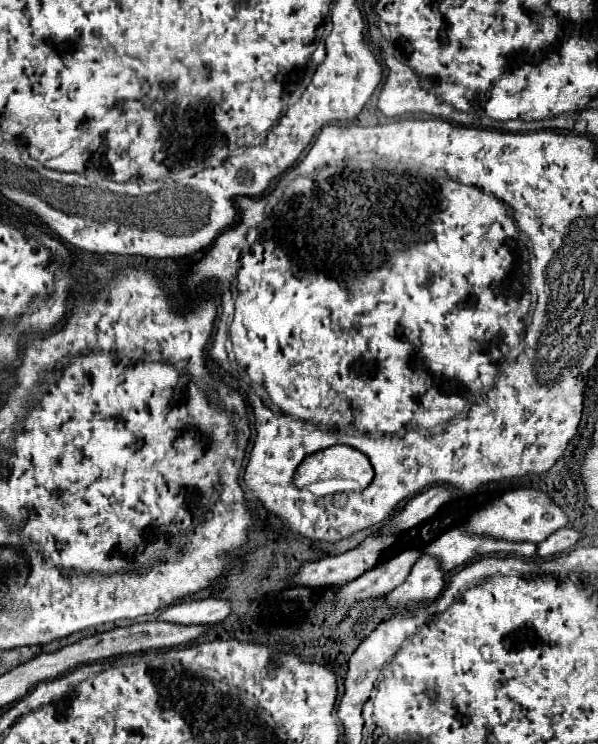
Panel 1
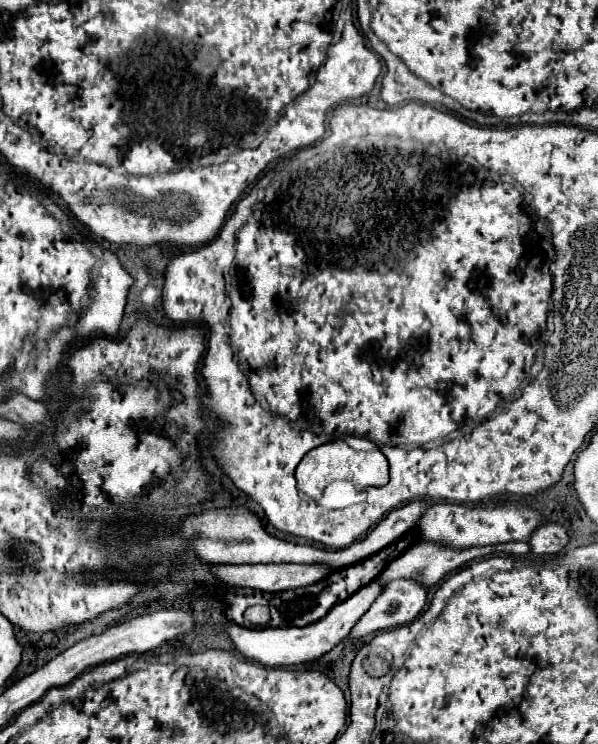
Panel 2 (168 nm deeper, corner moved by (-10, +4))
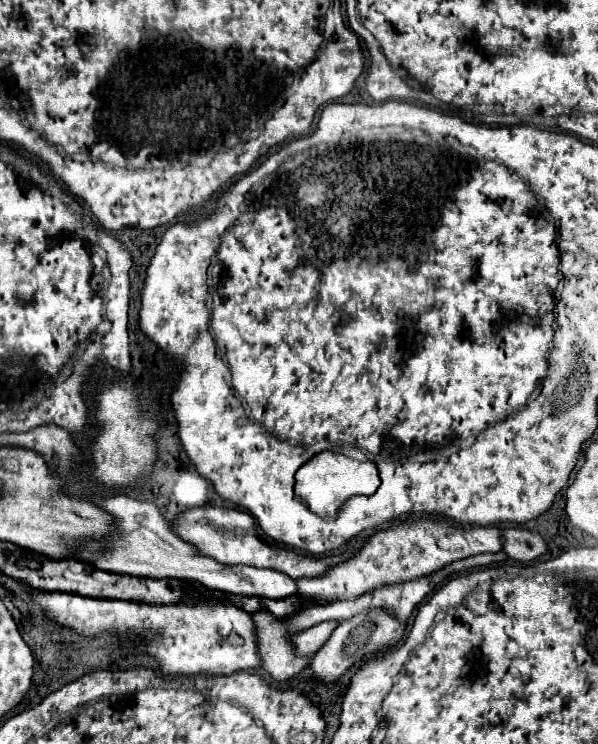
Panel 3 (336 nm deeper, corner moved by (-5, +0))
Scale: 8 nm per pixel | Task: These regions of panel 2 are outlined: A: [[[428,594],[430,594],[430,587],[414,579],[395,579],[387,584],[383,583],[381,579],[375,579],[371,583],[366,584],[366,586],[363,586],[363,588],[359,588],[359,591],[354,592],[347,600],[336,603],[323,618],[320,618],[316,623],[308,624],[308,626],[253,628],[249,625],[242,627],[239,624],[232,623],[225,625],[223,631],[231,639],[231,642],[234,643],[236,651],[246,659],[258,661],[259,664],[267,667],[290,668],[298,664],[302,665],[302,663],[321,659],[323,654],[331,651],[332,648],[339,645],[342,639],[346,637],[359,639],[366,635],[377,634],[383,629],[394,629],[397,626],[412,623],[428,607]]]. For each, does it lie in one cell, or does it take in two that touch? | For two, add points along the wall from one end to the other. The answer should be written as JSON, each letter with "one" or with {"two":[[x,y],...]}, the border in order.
{"A":{"two":[[386,584],[369,608],[353,625],[348,634],[349,636]]}}

